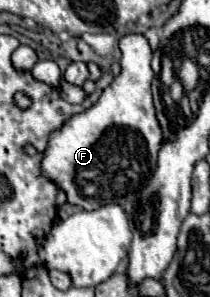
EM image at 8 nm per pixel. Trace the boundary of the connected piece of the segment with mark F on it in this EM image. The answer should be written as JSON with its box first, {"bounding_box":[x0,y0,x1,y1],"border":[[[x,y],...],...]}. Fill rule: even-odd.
{"bounding_box":[42,34,164,210],"border":[[[140,34],[124,36],[120,40],[120,50],[120,76],[114,78],[114,82],[102,92],[100,100],[90,110],[72,116],[64,128],[52,132],[42,160],[44,176],[60,184],[68,196],[68,204],[84,210],[134,200],[150,182],[156,170],[158,150],[164,140],[150,94],[150,82],[154,78],[150,68],[152,50],[146,38]]]}

